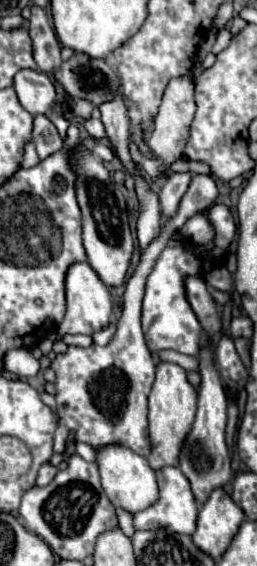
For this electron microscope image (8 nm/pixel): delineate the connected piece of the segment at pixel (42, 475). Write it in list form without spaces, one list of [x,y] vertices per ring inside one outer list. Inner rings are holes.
[[[46,463],[46,465],[42,465],[40,467],[40,471],[38,471],[38,479],[36,479],[36,485],[38,487],[46,487],[52,479],[54,479],[54,475],[56,475],[56,467],[52,467],[50,463]]]

